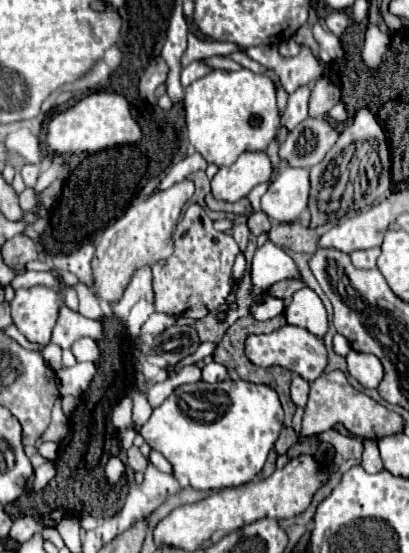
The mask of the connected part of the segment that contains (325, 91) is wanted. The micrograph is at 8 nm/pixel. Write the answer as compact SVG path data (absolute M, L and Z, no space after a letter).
M322 77L312 89L310 95L310 117L324 117L328 111L340 101L340 89L330 83L330 79Z

